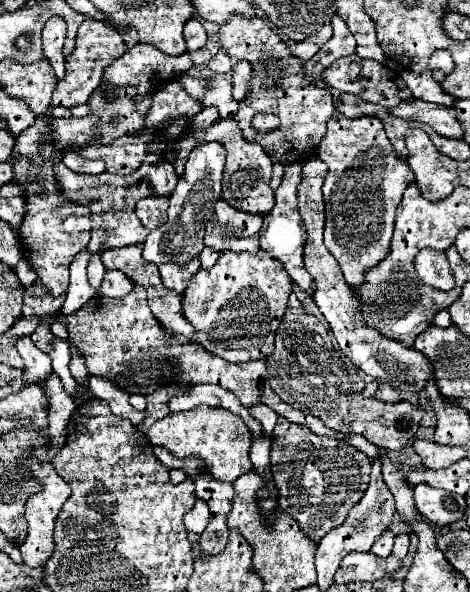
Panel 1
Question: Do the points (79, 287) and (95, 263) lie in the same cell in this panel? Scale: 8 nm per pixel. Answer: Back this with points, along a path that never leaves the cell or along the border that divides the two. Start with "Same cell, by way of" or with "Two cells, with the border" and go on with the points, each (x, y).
Two cells, with the border (92, 255), (92, 258), (89, 260), (89, 265), (86, 267), (86, 275), (89, 284), (96, 289)

